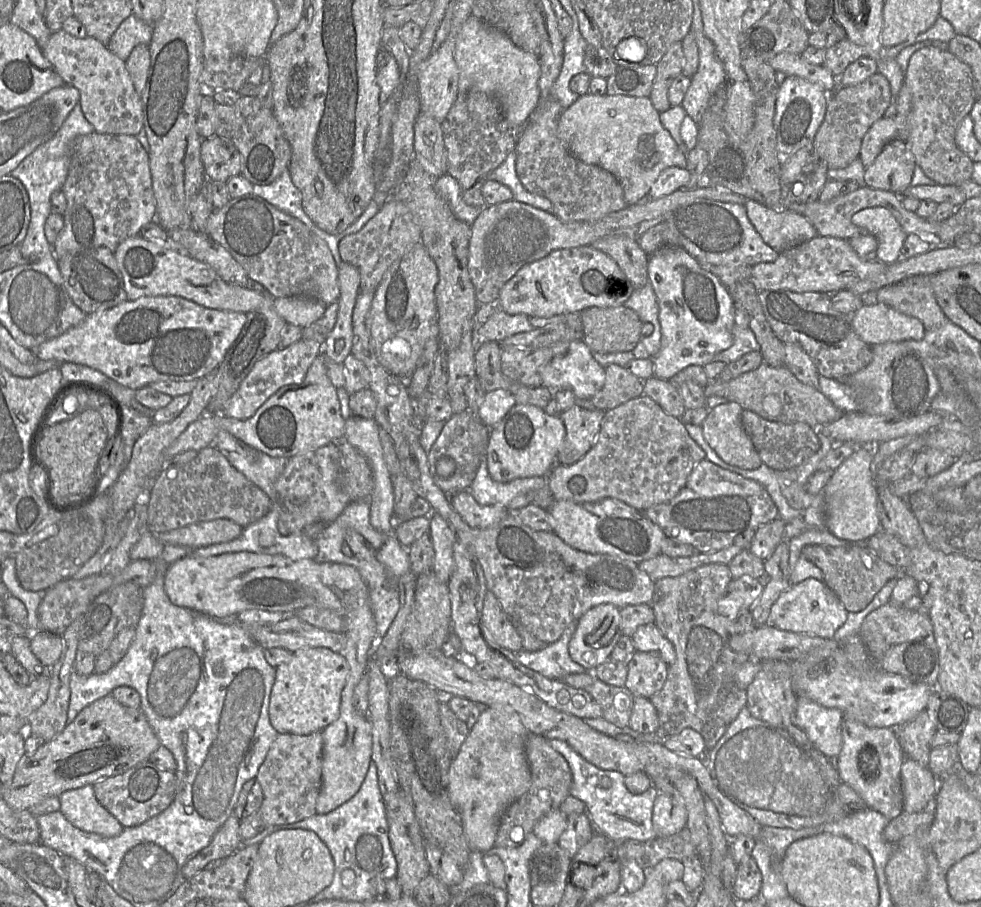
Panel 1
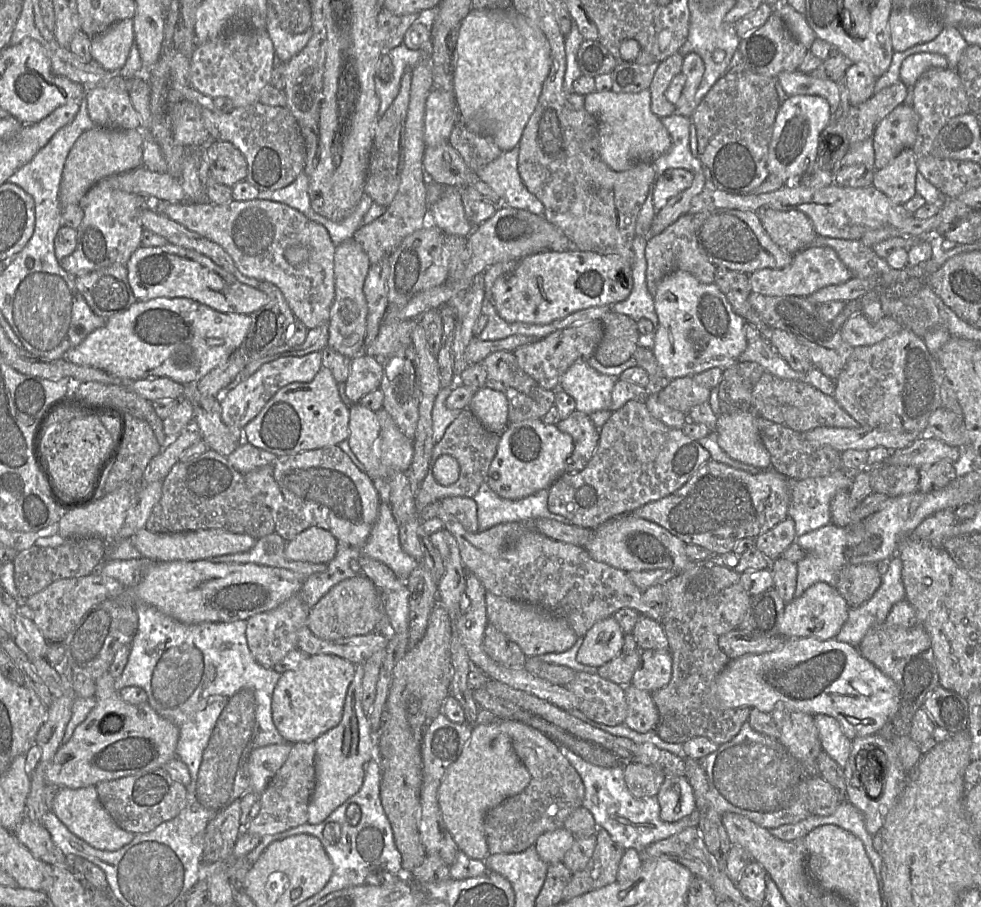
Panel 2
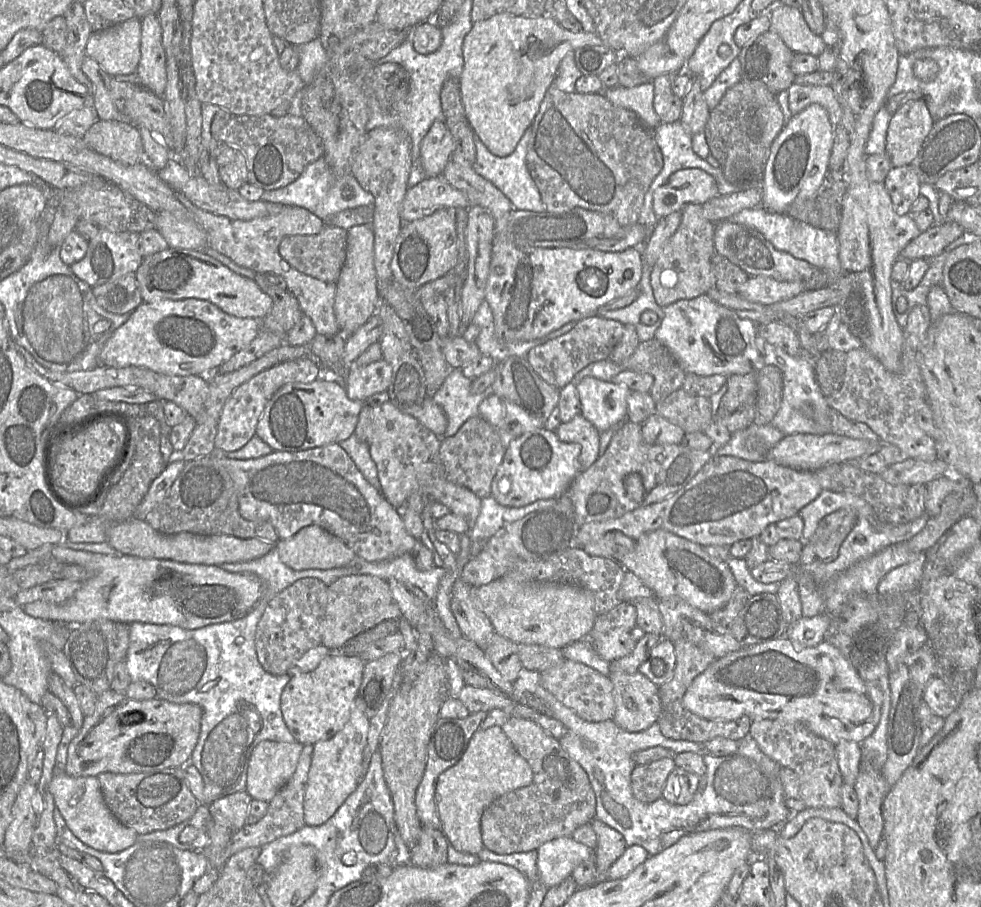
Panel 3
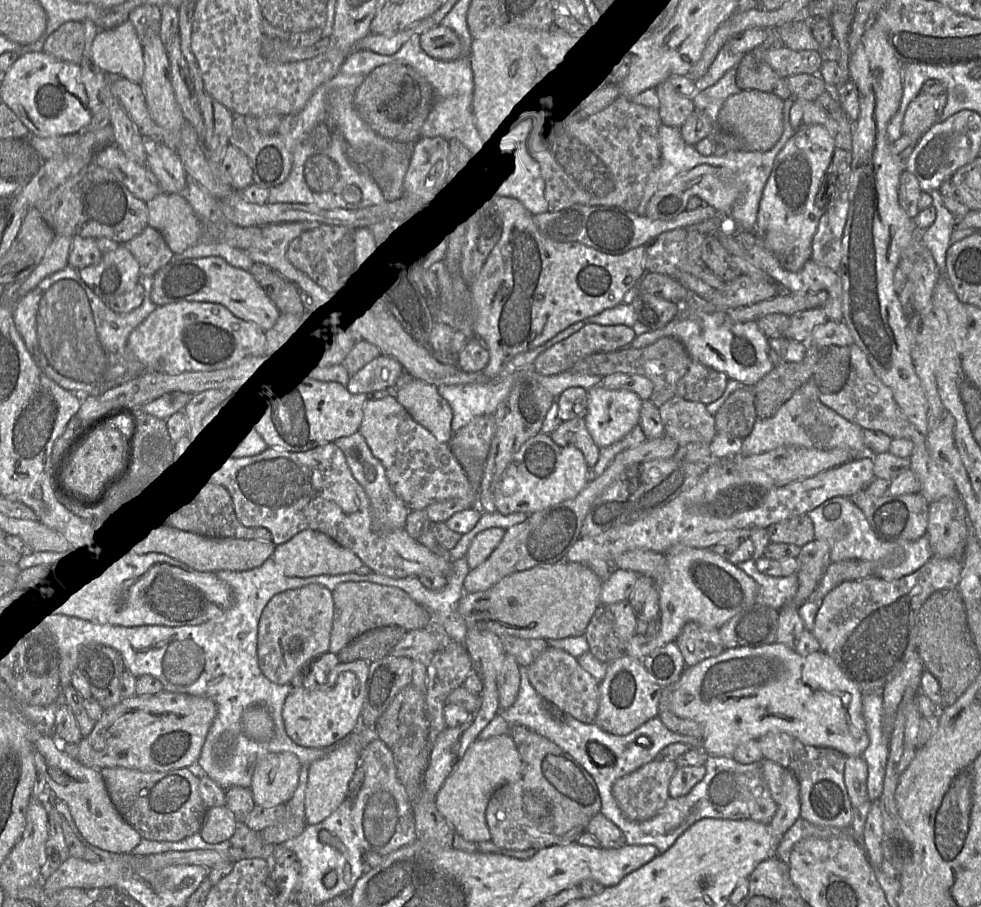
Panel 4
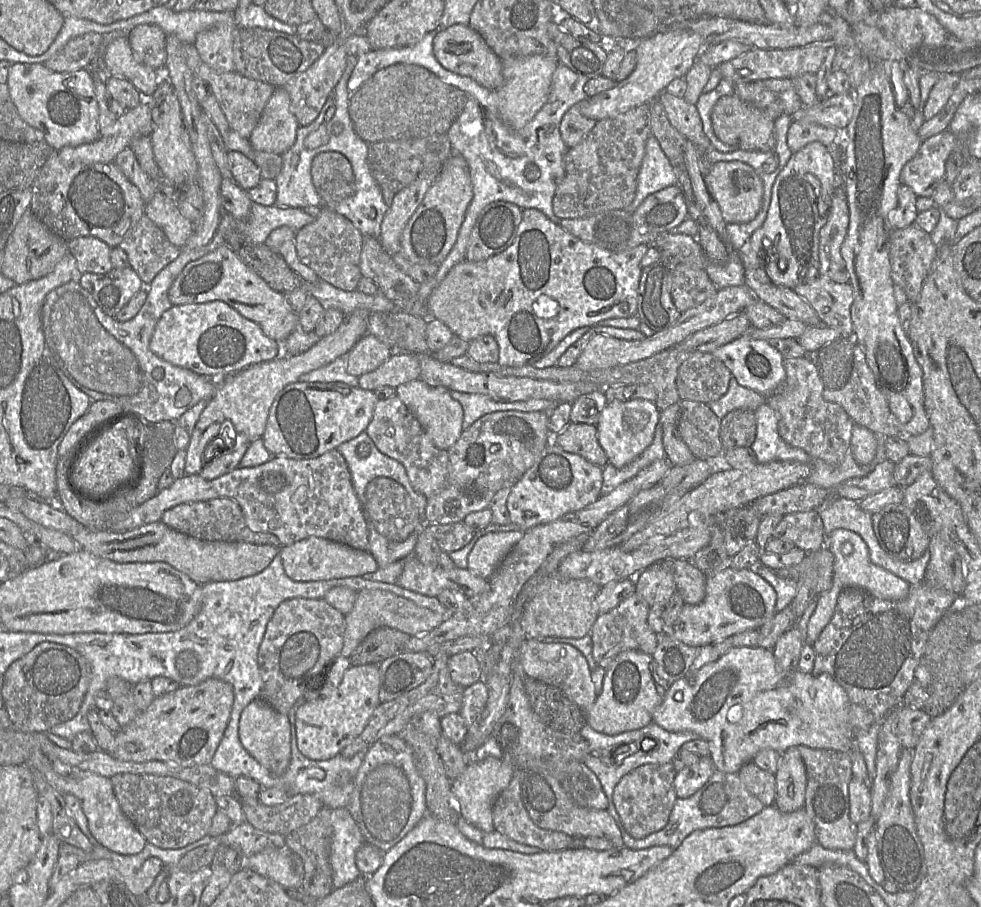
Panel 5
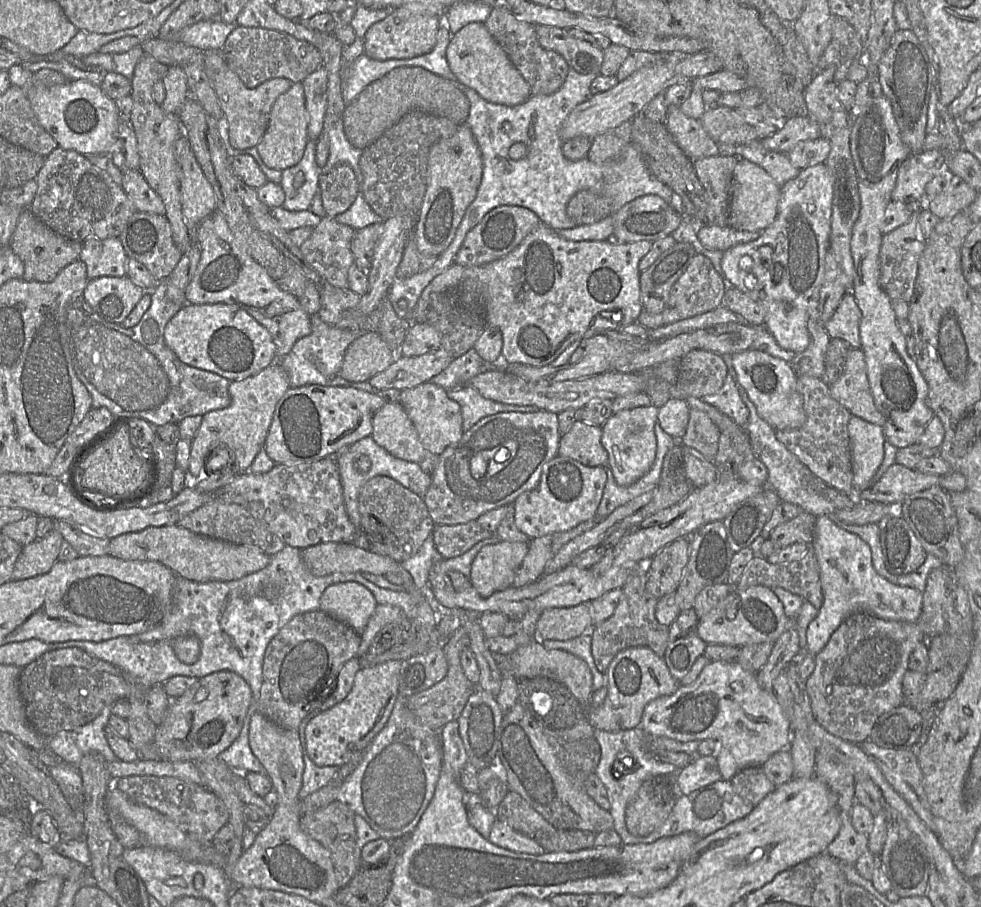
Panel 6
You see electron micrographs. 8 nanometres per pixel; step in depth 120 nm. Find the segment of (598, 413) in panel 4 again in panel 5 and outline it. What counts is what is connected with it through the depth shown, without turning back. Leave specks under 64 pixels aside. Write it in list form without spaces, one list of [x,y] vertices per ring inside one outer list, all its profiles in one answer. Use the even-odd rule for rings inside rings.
[[[645,399],[608,402],[596,424],[597,439],[608,462],[620,469],[640,456],[654,440],[660,413],[655,403]]]

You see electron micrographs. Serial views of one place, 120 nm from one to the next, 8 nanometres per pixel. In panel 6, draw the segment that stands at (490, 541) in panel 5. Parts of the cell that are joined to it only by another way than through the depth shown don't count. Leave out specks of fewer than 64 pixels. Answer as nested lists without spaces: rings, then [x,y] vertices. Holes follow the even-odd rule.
[[[499,541],[481,548],[471,565],[469,579],[483,597],[513,585],[516,572],[528,552],[528,544]]]

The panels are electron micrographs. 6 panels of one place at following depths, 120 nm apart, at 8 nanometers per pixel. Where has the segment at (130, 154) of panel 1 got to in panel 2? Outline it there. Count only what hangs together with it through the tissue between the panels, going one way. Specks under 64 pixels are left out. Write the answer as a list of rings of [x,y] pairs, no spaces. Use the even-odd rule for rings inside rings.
[[[104,179],[93,185],[80,200],[79,206],[83,210],[84,216],[81,224],[76,229],[76,248],[73,253],[59,262],[60,266],[74,277],[113,265],[126,266],[133,252],[141,246],[141,236],[144,229],[140,222],[140,215],[142,211],[149,209],[148,198],[111,188],[109,184],[102,182]]]

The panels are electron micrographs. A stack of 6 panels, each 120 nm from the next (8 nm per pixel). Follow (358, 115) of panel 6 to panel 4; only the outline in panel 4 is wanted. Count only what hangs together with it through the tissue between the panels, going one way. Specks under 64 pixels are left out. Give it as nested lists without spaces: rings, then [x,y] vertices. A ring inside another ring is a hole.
[[[404,63],[376,67],[356,88],[353,103],[362,119],[378,135],[403,144],[414,144],[420,136],[434,102],[434,91],[427,79]]]

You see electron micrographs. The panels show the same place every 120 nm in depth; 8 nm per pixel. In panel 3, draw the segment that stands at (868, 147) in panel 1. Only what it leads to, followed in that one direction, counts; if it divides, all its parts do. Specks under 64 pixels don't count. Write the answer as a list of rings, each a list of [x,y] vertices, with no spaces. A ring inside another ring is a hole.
[[[924,99],[910,100],[892,114],[884,153],[893,167],[911,164],[934,123]]]

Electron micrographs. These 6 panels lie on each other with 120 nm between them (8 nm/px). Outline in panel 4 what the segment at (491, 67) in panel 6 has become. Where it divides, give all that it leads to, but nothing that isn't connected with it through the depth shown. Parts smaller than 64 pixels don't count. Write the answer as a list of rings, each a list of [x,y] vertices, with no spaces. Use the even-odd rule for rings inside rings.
[[[442,25],[422,33],[420,45],[427,55],[437,60],[450,61],[463,56],[462,45],[457,34]]]

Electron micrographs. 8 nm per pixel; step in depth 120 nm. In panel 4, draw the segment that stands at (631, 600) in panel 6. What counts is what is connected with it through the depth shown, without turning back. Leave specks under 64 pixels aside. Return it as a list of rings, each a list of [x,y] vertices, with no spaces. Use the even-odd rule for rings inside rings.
[[[628,600],[600,604],[584,633],[589,651],[606,664],[626,655],[626,645],[636,635],[637,621]]]

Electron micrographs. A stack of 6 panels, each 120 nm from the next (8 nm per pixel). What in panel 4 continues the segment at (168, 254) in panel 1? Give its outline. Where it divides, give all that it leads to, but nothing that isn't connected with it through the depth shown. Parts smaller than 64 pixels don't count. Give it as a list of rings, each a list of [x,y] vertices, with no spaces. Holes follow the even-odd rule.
[[[210,256],[170,261],[152,277],[150,298],[156,306],[181,302],[211,302],[225,306],[234,316],[258,325],[263,331],[274,326],[281,313],[249,271],[236,268],[223,258]]]

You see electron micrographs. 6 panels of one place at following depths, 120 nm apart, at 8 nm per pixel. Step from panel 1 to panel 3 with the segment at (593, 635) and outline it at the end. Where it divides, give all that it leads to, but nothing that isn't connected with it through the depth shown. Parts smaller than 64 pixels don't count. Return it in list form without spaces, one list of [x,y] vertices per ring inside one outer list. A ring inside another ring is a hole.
[[[620,628],[612,629],[590,642],[594,651],[608,662],[629,655],[637,643],[628,630]]]

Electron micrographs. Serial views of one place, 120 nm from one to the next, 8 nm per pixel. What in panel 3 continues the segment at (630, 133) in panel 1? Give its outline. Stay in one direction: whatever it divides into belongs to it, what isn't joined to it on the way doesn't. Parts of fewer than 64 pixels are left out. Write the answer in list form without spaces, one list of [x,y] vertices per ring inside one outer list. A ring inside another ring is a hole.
[[[652,81],[632,88],[616,85],[604,88],[602,93],[612,104],[636,113],[649,128],[656,129],[661,124],[653,108],[654,86]]]

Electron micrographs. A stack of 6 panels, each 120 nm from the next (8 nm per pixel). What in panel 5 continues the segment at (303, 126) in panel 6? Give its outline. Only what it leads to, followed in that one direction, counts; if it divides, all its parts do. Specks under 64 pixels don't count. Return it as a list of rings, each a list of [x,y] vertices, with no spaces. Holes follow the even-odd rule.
[[[276,87],[249,141],[252,147],[257,151],[283,155],[294,145],[299,127],[300,124],[291,111],[291,100],[288,92],[282,87]]]

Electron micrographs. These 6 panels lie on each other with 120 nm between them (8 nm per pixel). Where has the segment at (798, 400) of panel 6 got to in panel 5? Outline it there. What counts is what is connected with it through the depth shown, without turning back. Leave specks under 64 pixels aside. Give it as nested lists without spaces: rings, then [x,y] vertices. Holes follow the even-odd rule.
[[[741,335],[717,348],[712,354],[726,365],[739,385],[764,396],[773,394],[786,378],[786,371],[783,365],[784,357],[779,351],[771,347],[766,340],[752,339]]]

